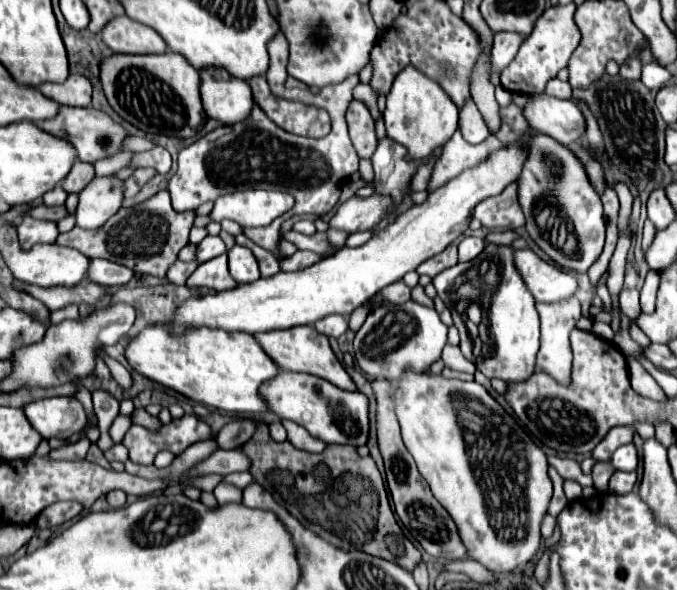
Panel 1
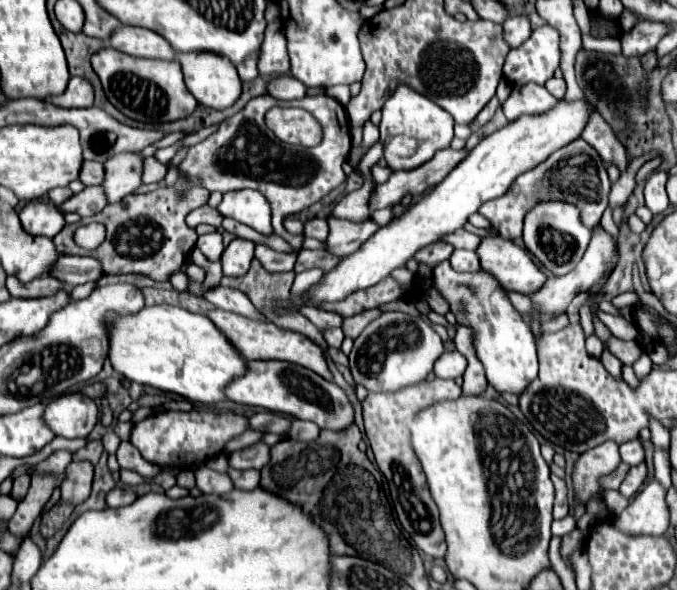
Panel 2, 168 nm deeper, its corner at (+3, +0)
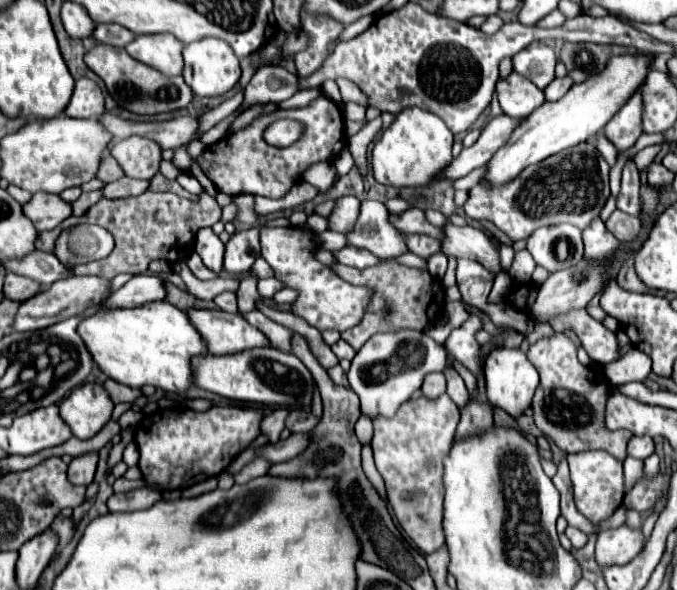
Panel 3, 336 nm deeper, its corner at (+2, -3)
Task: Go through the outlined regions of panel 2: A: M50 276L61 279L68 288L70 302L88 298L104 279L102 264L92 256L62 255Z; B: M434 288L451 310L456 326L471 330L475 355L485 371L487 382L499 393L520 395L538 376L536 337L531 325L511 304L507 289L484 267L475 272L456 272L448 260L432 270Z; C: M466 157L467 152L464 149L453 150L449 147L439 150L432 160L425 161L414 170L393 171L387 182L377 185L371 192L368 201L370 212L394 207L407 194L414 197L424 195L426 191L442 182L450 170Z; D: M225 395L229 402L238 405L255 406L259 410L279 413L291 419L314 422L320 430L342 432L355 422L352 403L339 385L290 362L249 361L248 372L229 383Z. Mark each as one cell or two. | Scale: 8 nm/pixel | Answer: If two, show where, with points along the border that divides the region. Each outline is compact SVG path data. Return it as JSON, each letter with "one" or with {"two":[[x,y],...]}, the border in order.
{"A":{"two":[[98,283],[92,281],[68,288]]},"B":"one","C":"one","D":"one"}

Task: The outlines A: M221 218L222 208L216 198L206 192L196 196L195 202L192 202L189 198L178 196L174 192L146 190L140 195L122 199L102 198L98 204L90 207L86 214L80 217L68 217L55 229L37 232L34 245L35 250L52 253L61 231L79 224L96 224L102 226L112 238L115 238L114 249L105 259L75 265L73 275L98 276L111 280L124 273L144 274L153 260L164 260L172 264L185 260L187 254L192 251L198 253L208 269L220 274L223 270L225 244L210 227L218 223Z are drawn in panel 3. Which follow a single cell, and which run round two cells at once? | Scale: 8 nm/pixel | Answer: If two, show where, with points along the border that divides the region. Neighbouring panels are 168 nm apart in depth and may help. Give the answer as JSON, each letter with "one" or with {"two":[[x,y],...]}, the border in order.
{"A":{"two":[[209,227],[203,227],[193,237],[193,250]]}}

